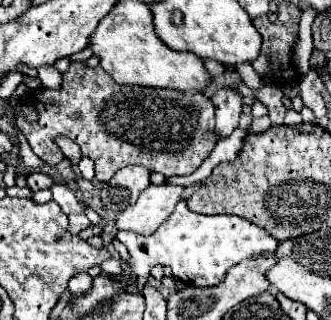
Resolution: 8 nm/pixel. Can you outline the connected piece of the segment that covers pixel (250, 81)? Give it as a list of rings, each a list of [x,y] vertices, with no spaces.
[[[249,63],[238,64],[233,67],[241,76],[244,83],[252,89],[258,89],[262,86],[262,79]]]

